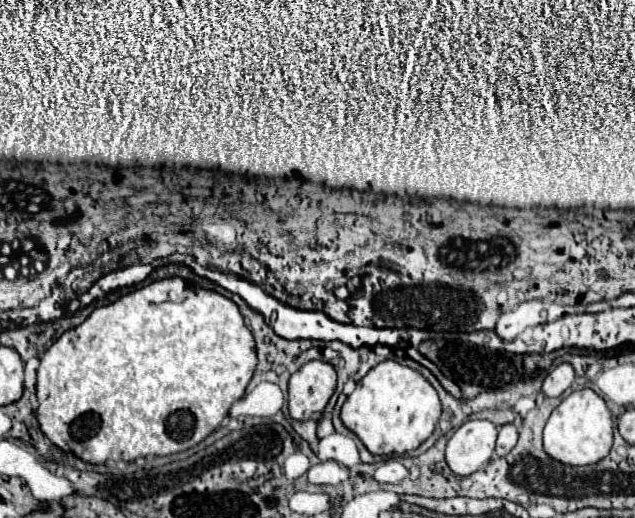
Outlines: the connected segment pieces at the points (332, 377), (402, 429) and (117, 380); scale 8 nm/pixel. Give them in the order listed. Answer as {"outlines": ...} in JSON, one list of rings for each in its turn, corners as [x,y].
{"outlines":[[[[309,361],[289,379],[289,413],[297,421],[307,421],[323,413],[335,393],[337,373],[333,365]]],[[[395,361],[373,367],[343,403],[341,421],[373,455],[403,455],[431,437],[441,417],[441,401],[433,385],[415,369]]],[[[173,277],[173,279],[163,279],[157,283],[151,283],[143,289],[131,291],[129,295],[119,297],[115,303],[97,307],[79,327],[65,331],[41,357],[41,365],[37,369],[37,409],[35,417],[39,421],[39,427],[43,435],[59,449],[65,453],[73,453],[85,463],[93,465],[105,465],[107,461],[135,461],[139,457],[149,457],[149,455],[173,455],[181,453],[185,449],[191,449],[199,445],[207,435],[211,435],[221,421],[227,417],[231,405],[245,395],[245,389],[253,377],[257,365],[257,355],[255,355],[255,341],[251,331],[247,329],[237,305],[229,301],[227,297],[207,291],[207,289],[193,289],[189,287],[183,279]]]]}

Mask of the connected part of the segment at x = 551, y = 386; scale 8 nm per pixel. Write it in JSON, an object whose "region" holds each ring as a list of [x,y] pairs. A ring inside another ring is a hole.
{"region":[[[561,363],[543,381],[543,393],[547,397],[561,397],[573,385],[573,381],[575,381],[573,367],[569,363]]]}

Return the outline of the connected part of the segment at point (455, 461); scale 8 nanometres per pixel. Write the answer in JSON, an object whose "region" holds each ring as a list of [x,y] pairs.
{"region":[[[483,419],[463,423],[447,443],[447,465],[459,475],[471,475],[493,459],[497,441],[497,427]]]}

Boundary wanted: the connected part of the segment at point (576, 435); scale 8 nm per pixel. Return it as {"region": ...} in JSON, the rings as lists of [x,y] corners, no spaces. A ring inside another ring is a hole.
{"region":[[[591,389],[573,391],[561,401],[561,405],[551,413],[543,429],[543,449],[551,459],[559,463],[583,467],[593,465],[609,455],[613,445],[613,419],[605,401]]]}

